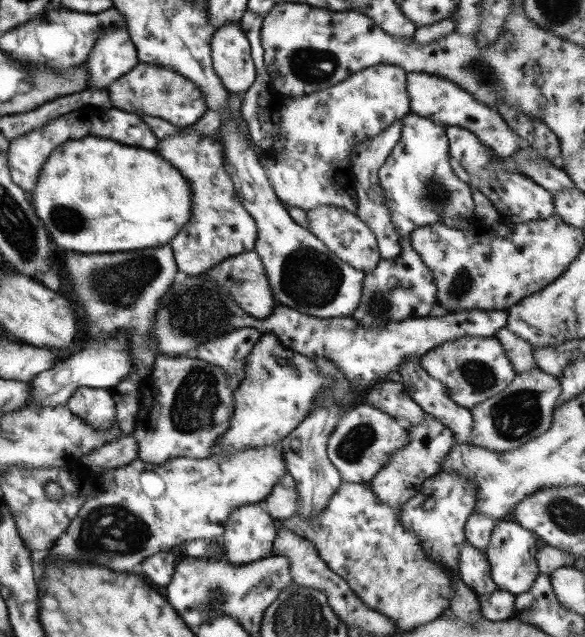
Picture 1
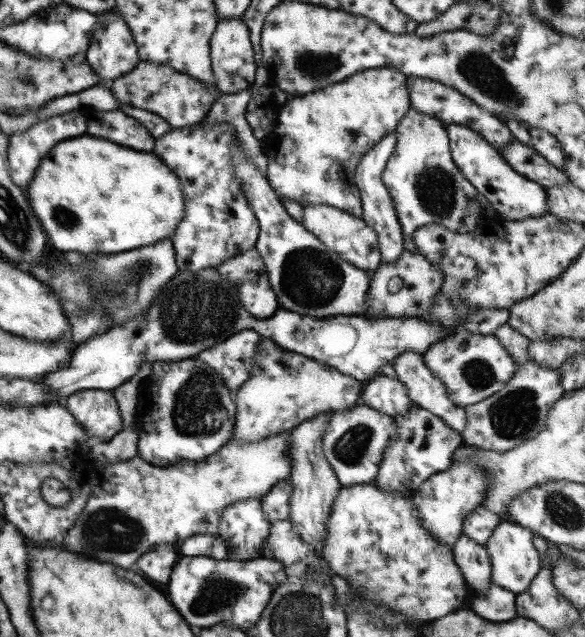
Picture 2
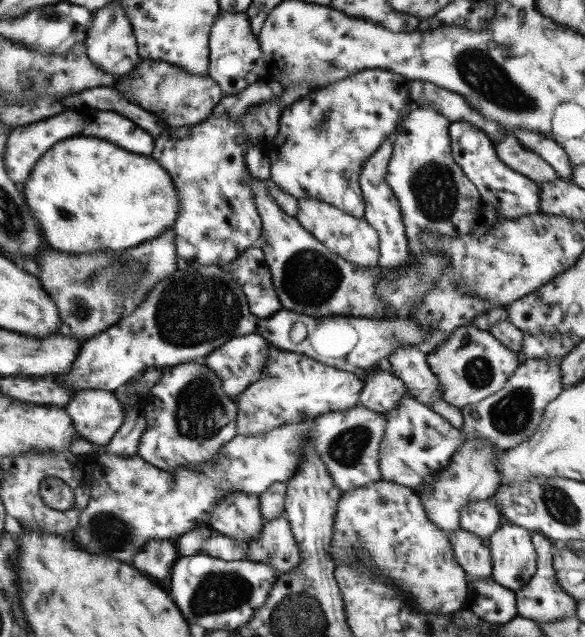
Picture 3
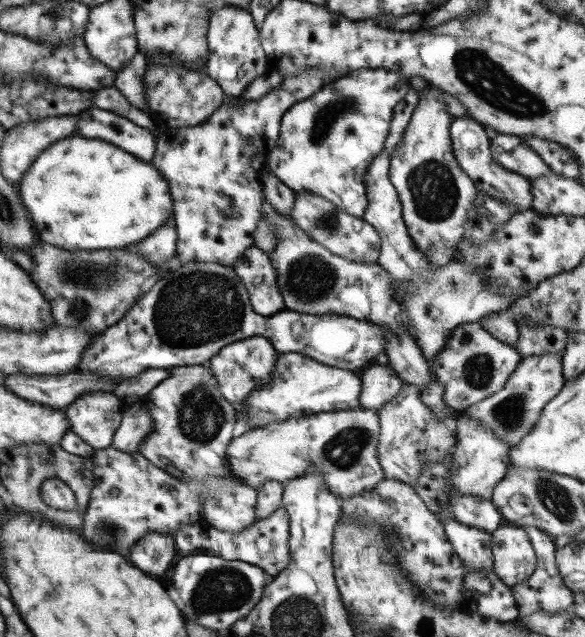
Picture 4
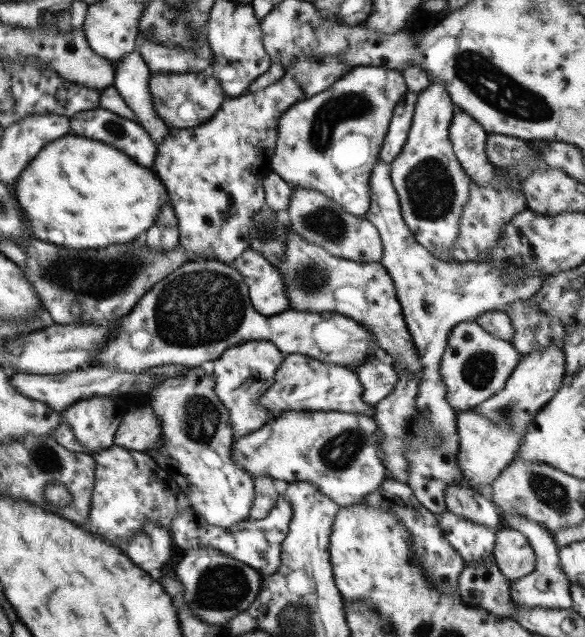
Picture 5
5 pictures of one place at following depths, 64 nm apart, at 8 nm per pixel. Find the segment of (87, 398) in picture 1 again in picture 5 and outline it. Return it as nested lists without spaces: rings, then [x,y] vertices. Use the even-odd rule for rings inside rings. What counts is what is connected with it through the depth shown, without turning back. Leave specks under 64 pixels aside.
[[[94,397],[75,402],[65,408],[62,417],[67,421],[75,440],[90,454],[113,445],[113,436],[121,422],[123,412],[115,402]]]

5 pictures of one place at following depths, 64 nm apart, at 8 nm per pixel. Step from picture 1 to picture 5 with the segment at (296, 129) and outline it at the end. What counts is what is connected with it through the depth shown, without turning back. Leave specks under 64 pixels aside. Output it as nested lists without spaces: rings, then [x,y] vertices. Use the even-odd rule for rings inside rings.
[[[353,67],[329,88],[292,104],[277,117],[271,172],[291,188],[319,191],[345,212],[363,217],[369,206],[369,172],[378,160],[393,108],[407,91],[399,71]]]

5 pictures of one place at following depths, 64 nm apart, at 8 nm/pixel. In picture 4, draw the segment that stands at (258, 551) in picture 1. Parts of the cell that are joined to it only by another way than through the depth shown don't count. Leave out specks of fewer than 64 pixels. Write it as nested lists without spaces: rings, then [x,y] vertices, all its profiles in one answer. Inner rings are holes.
[[[202,365],[181,366],[169,368],[170,375],[163,378],[146,397],[151,402],[149,416],[153,419],[153,432],[147,434],[147,438],[139,444],[137,451],[149,460],[158,470],[166,470],[179,478],[189,478],[189,481],[199,482],[205,488],[205,495],[201,495],[202,519],[213,528],[229,533],[235,533],[255,524],[256,490],[247,483],[239,481],[231,473],[228,460],[225,456],[225,448],[232,439],[231,430],[235,422],[234,409],[219,395],[217,380],[207,368]]]

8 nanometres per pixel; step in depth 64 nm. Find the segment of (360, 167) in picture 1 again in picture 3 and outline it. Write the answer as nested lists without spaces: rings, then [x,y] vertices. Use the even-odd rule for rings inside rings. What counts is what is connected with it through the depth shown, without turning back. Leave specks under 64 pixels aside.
[[[383,140],[383,143],[380,144],[379,148],[377,148],[377,150],[361,164],[357,182],[359,183],[363,204],[365,205],[362,218],[367,221],[367,224],[375,229],[378,236],[379,256],[376,260],[376,264],[382,269],[389,268],[389,270],[401,270],[401,268],[405,268],[407,262],[411,260],[411,251],[409,251],[409,247],[407,247],[407,237],[405,237],[403,221],[401,221],[401,213],[399,213],[397,199],[395,199],[395,195],[391,193],[391,189],[389,189],[387,182],[384,181],[391,151],[391,140]]]

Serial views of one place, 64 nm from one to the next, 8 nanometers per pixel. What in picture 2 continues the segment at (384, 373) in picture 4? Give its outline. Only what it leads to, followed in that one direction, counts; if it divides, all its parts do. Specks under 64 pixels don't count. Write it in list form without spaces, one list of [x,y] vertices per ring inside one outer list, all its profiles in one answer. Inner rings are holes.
[[[375,375],[363,384],[361,404],[393,417],[405,415],[405,411],[410,409],[411,402],[402,382],[393,377]]]

